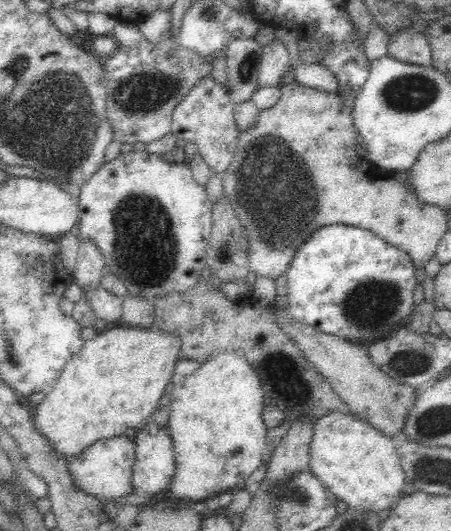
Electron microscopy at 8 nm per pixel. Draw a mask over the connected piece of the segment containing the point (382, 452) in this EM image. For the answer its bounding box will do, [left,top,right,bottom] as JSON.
[308,412,405,513]

